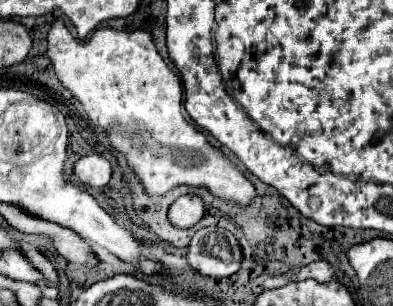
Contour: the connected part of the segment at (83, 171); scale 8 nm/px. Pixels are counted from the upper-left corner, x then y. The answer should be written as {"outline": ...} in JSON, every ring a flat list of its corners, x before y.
{"outline":[[90,154,82,156,74,164,74,172,80,176,84,184,90,184,94,188,104,188,112,178,112,164,100,154]]}

